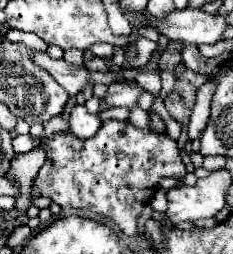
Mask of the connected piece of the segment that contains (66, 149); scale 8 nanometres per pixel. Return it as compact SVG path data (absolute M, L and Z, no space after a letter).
M109 119L103 123L99 133L91 139L77 139L73 133L61 133L61 135L51 135L47 141L47 159L43 167L39 169L33 185L39 189L41 197L51 199L57 203L63 211L71 209L89 209L93 213L99 213L121 227L121 231L129 237L139 235L137 229L137 219L143 211L143 207L153 199L153 193L157 191L159 179L163 177L173 177L173 179L183 179L187 173L183 161L179 159L179 149L177 143L171 137L159 137L159 133L151 131L141 131L135 129L129 121L115 121Z

